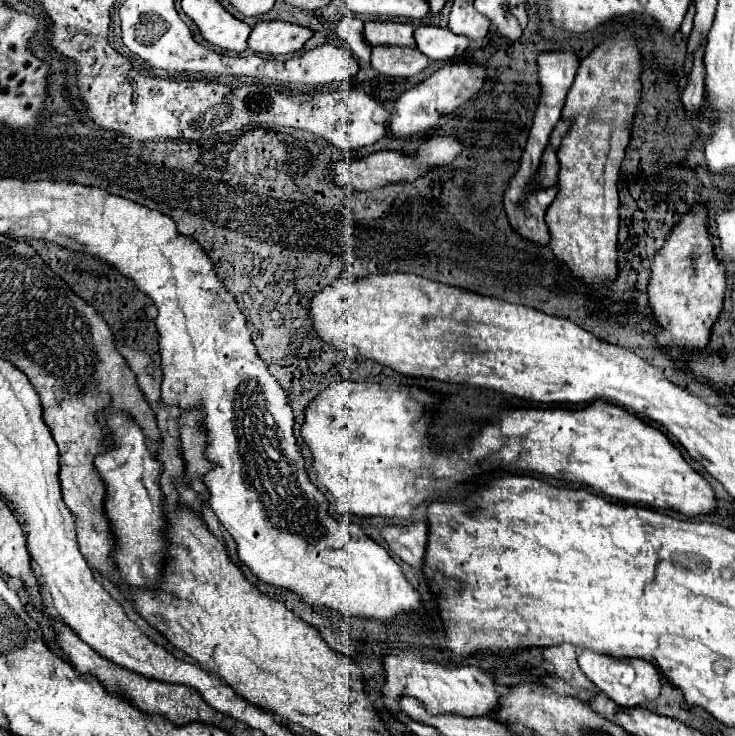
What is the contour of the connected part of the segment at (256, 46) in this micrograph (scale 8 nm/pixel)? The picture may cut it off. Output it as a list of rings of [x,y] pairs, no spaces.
[[[260,21],[254,25],[248,37],[248,47],[254,53],[286,55],[300,51],[310,37],[312,31],[302,25],[294,25],[286,21]]]

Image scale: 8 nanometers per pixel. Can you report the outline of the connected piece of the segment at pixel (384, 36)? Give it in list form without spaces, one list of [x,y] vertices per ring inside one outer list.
[[[366,21],[364,25],[364,35],[368,39],[368,43],[372,47],[376,45],[402,45],[402,47],[416,47],[416,41],[414,41],[414,35],[412,35],[414,27],[410,21],[406,23],[400,23],[400,21]]]

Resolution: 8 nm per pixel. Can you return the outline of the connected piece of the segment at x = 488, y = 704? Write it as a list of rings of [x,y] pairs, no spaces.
[[[414,649],[400,651],[402,655],[388,655],[384,657],[384,667],[388,671],[388,685],[382,687],[382,695],[412,695],[422,705],[426,705],[428,713],[440,715],[454,713],[466,717],[484,717],[494,715],[498,711],[498,695],[494,689],[494,681],[490,675],[476,667],[442,667],[428,659],[414,657]]]

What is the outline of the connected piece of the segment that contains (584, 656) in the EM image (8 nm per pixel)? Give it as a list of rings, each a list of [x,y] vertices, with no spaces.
[[[586,649],[578,655],[578,665],[584,675],[620,707],[646,705],[648,701],[654,701],[660,695],[660,671],[644,659],[614,659]]]

